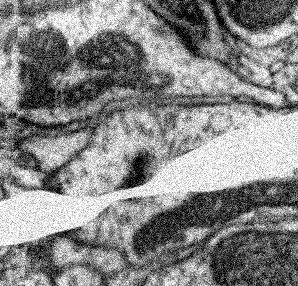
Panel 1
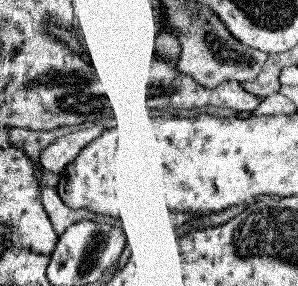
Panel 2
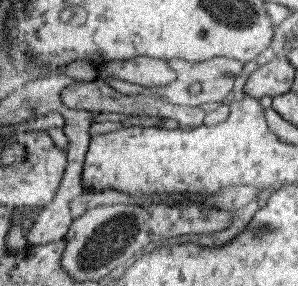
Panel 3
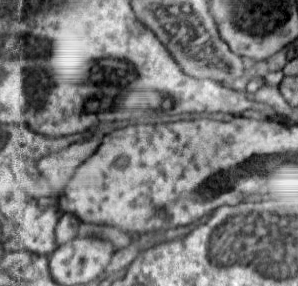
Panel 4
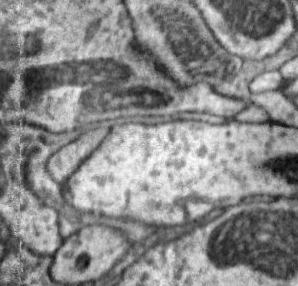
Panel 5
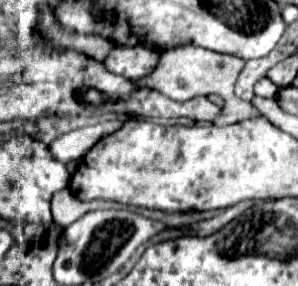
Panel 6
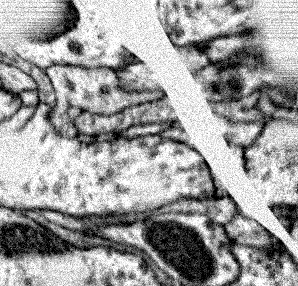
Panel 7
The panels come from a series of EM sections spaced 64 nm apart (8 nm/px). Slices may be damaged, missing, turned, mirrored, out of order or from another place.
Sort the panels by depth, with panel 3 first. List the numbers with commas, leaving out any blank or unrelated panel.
3, 7, 6, 2, 5, 4, 1

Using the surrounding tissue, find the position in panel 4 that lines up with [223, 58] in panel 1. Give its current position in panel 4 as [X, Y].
[228, 72]

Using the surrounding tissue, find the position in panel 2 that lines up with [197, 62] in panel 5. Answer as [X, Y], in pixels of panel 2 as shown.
[222, 54]

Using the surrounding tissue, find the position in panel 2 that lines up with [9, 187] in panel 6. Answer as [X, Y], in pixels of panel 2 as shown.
[5, 188]

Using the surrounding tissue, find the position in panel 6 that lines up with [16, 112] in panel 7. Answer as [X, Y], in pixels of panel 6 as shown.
[277, 109]

